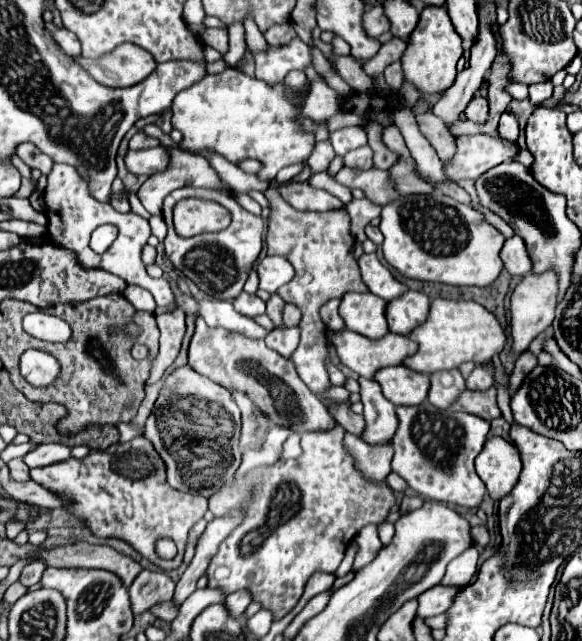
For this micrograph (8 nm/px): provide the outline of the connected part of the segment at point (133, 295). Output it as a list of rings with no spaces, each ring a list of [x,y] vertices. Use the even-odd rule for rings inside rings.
[[[128,285],[123,296],[133,304],[136,310],[153,313],[156,309],[156,302],[151,293],[139,286]]]

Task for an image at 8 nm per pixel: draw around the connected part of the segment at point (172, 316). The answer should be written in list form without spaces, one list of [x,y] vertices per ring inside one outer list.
[[[177,308],[175,312],[165,312],[165,314],[155,314],[157,318],[157,326],[161,330],[161,348],[159,348],[159,356],[153,360],[153,368],[151,368],[151,376],[149,376],[149,384],[157,382],[163,372],[175,362],[179,350],[181,350],[181,342],[185,336],[185,312],[181,308]]]

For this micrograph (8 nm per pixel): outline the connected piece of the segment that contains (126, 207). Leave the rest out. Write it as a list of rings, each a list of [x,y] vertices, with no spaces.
[[[118,177],[115,178],[113,186],[113,196],[111,196],[111,208],[115,208],[117,212],[129,212],[131,204],[129,204],[129,190],[123,186],[123,182]]]

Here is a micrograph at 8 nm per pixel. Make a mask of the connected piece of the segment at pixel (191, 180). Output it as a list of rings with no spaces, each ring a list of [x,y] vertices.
[[[167,148],[169,166],[163,172],[149,176],[139,188],[137,196],[145,210],[153,216],[161,216],[163,198],[183,186],[203,186],[203,188],[227,188],[211,168],[211,164],[197,154],[183,152],[179,148]]]

